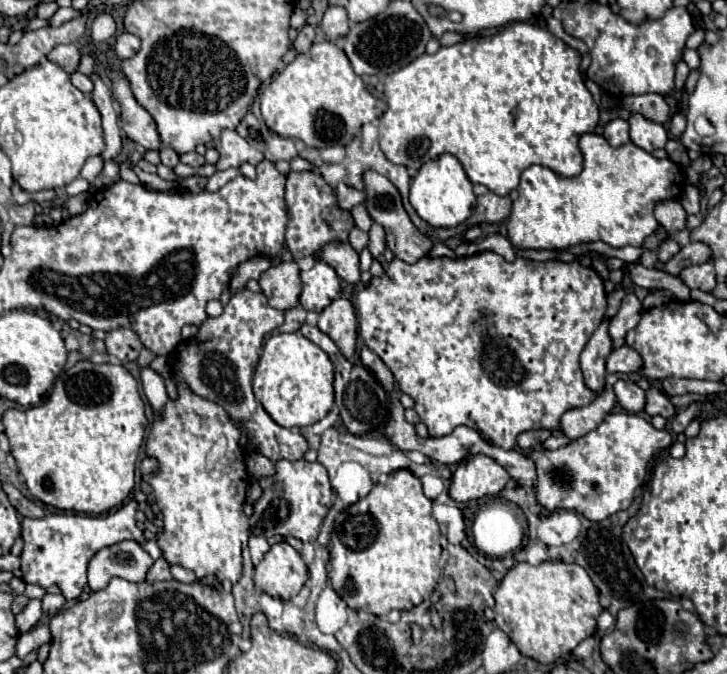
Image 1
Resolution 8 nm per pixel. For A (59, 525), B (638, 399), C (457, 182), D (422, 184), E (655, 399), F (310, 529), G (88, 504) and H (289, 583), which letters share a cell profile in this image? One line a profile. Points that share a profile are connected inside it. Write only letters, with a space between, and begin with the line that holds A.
A
B
C D
E
F
G
H

